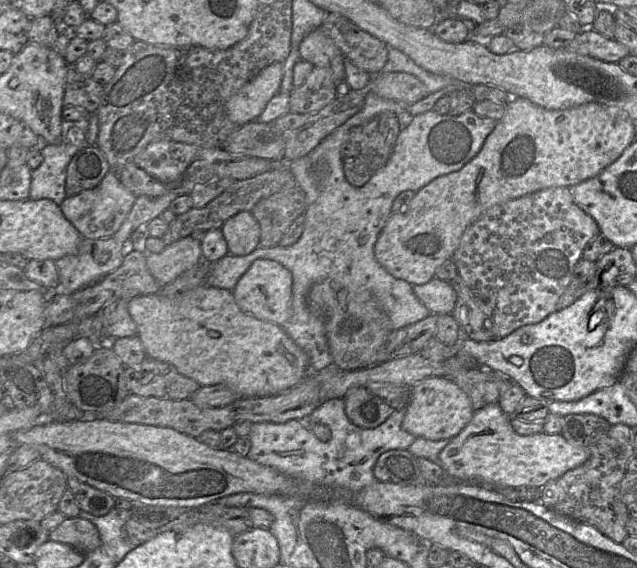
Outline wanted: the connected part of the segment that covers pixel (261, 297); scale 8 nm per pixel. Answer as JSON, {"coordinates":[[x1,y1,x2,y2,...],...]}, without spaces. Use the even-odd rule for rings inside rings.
{"coordinates":[[257,259,238,280,232,294,242,313,281,326,292,315,292,286,292,274,283,265,269,259]]}

